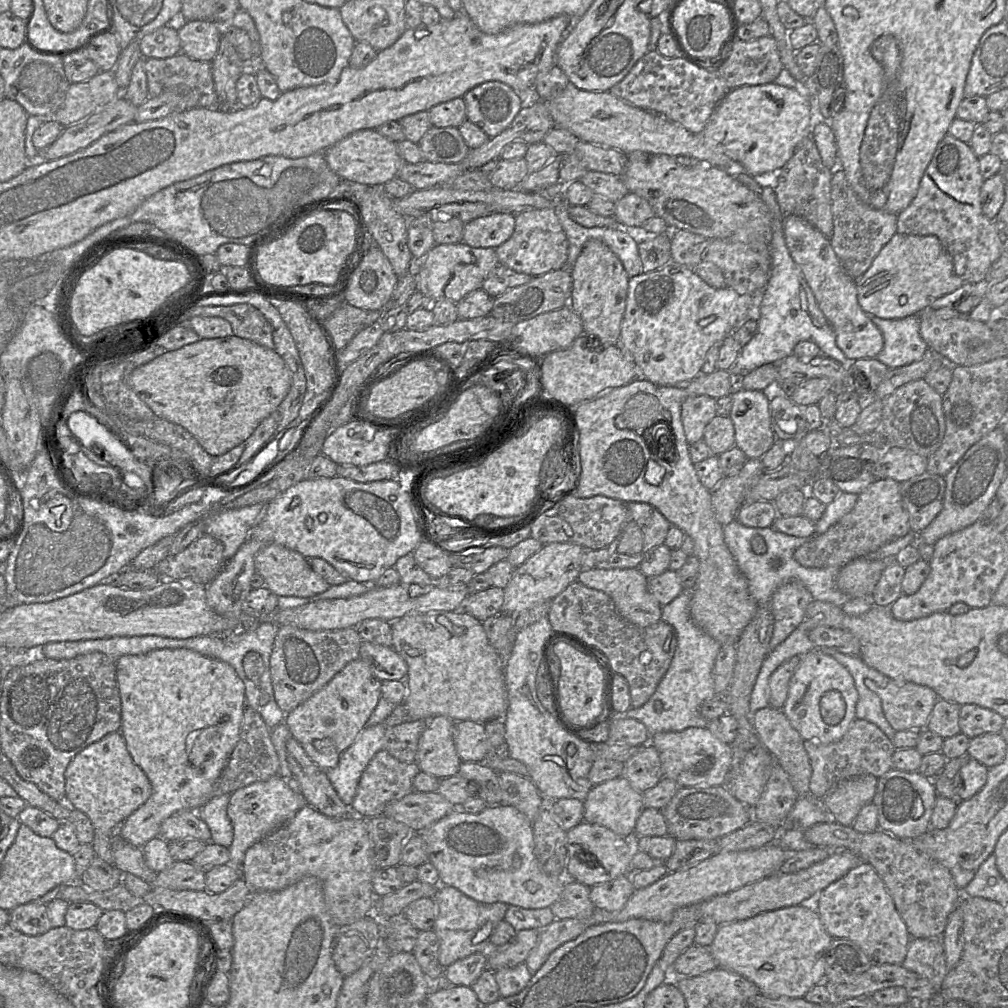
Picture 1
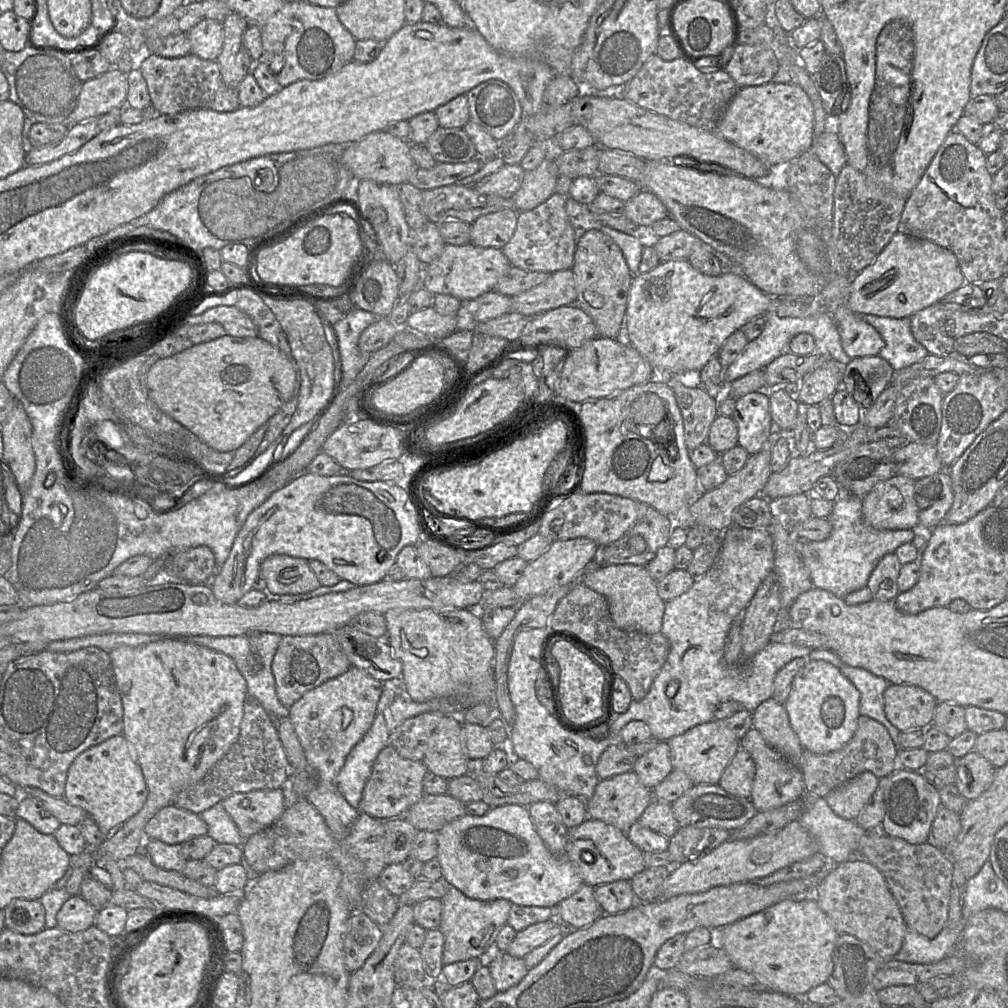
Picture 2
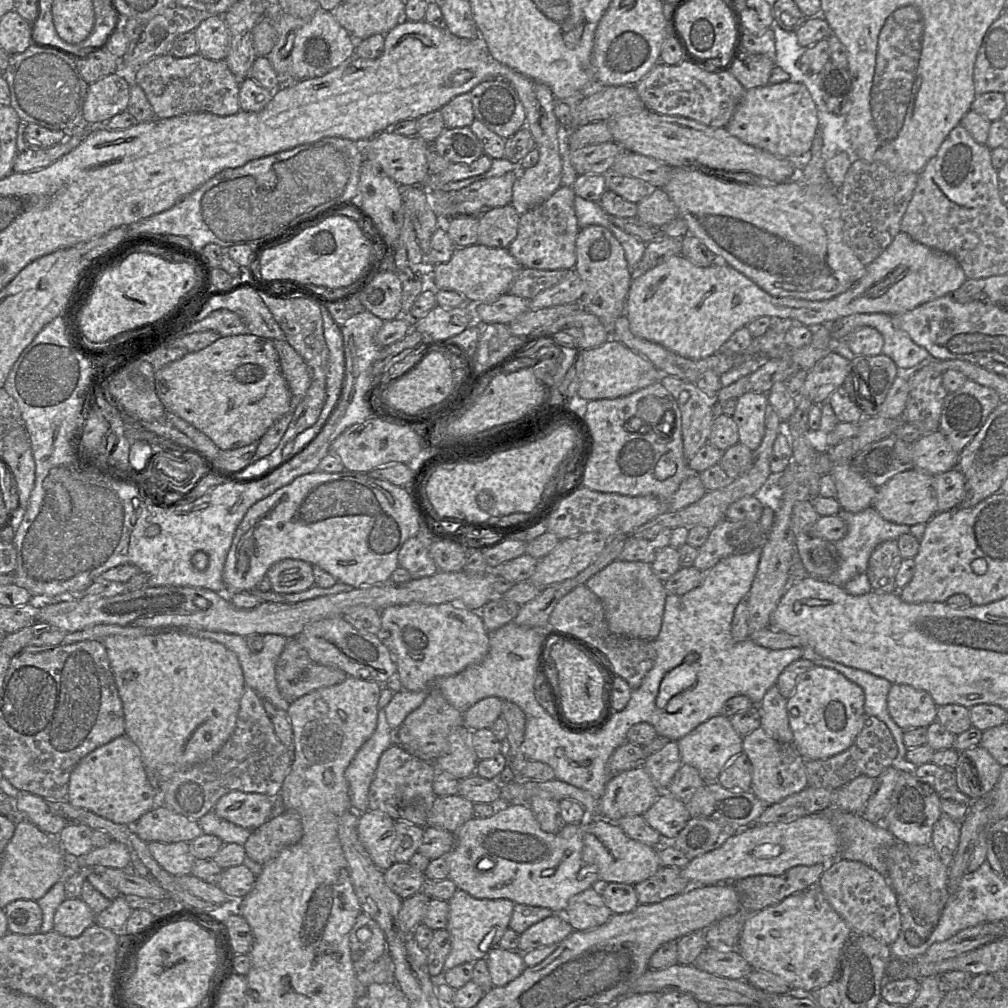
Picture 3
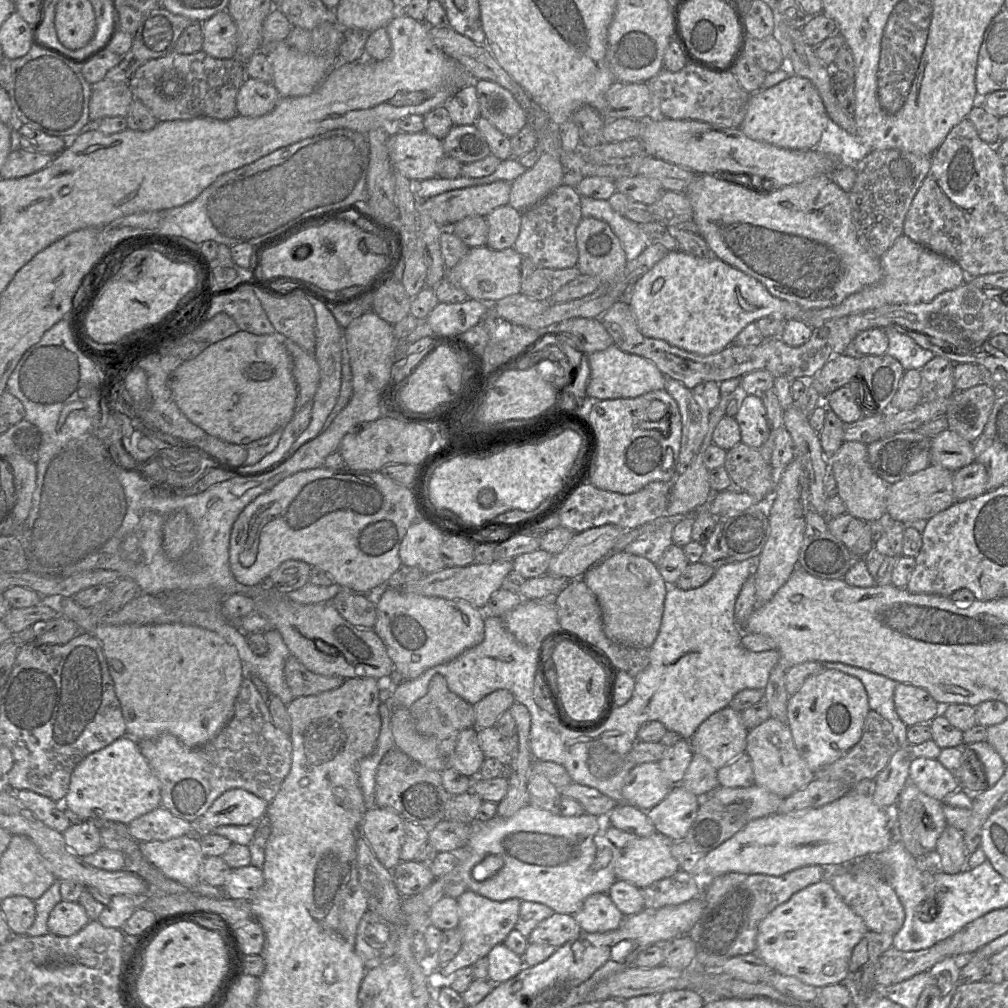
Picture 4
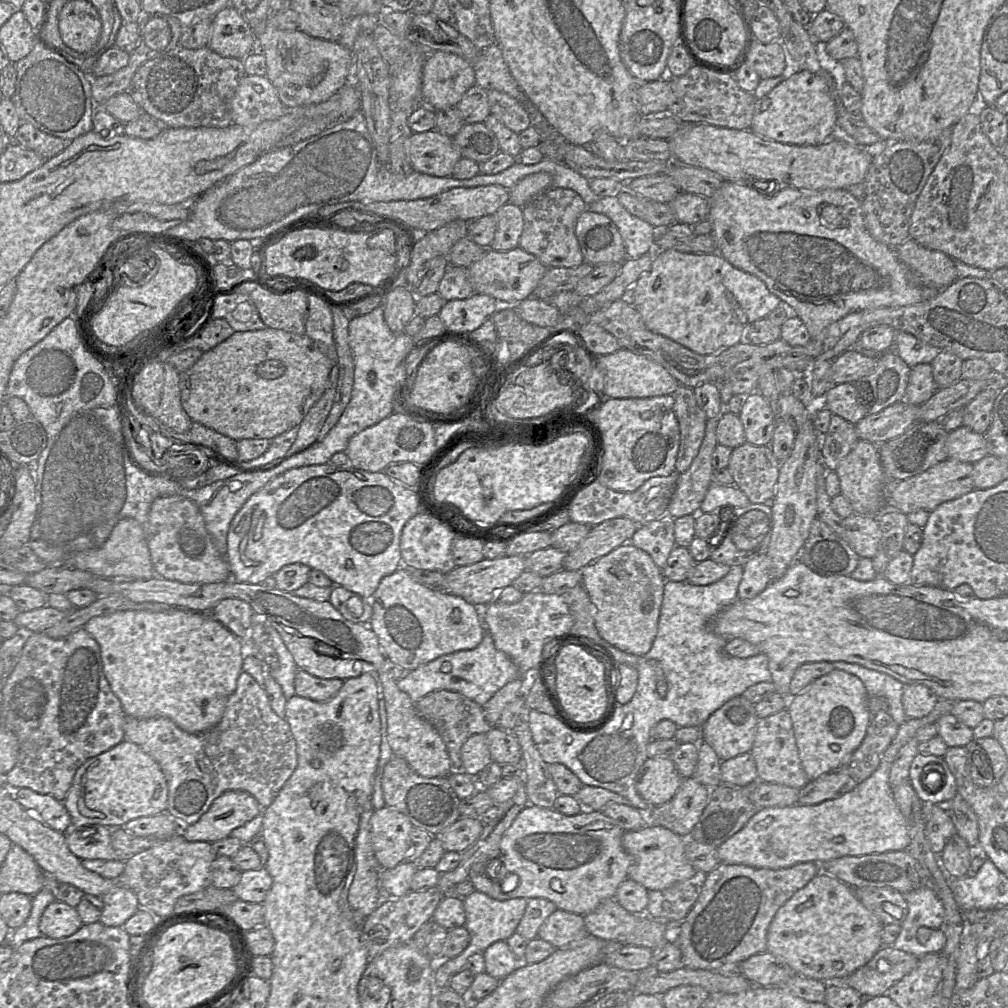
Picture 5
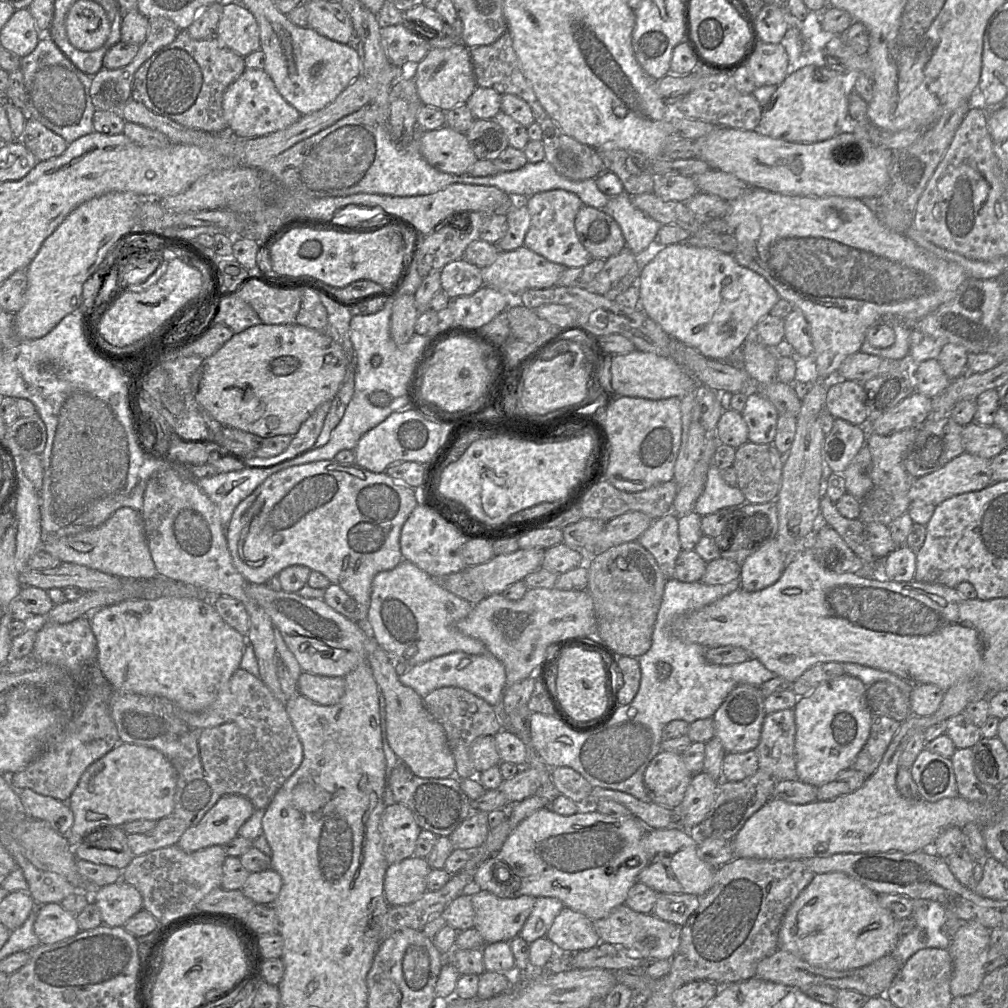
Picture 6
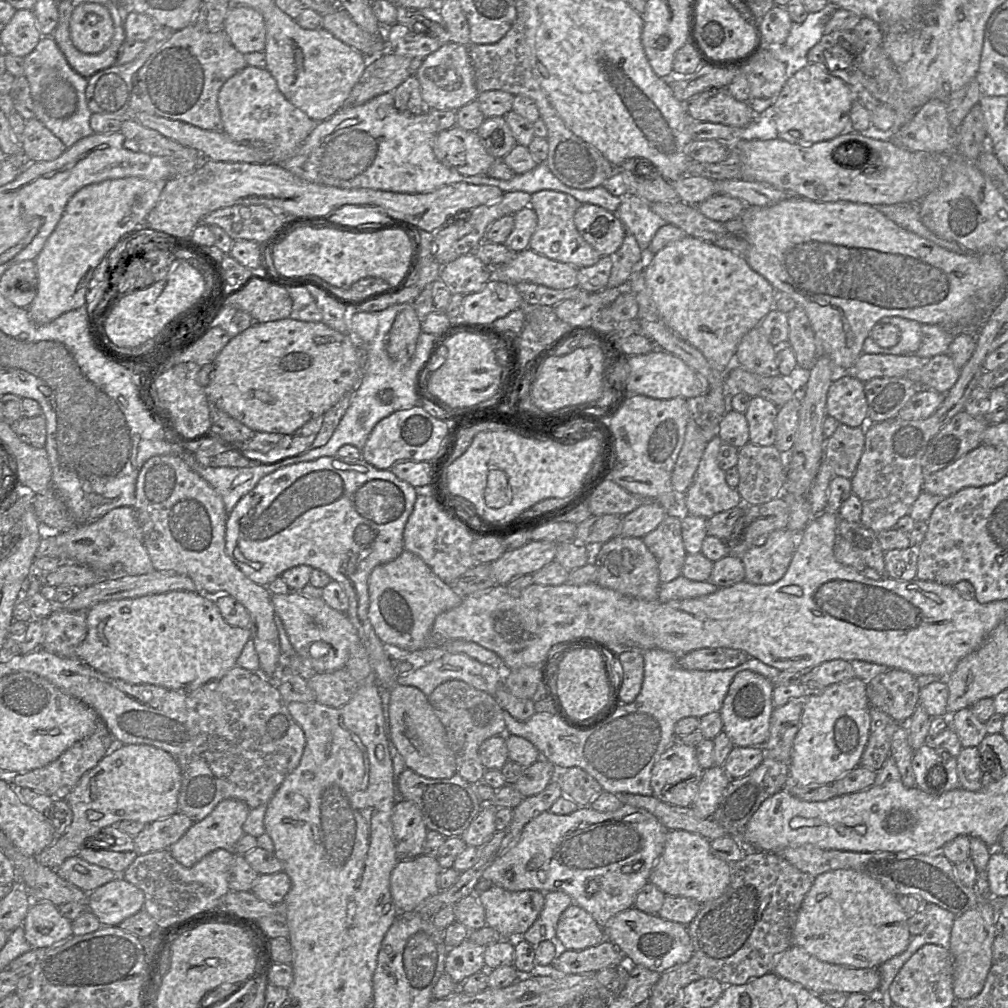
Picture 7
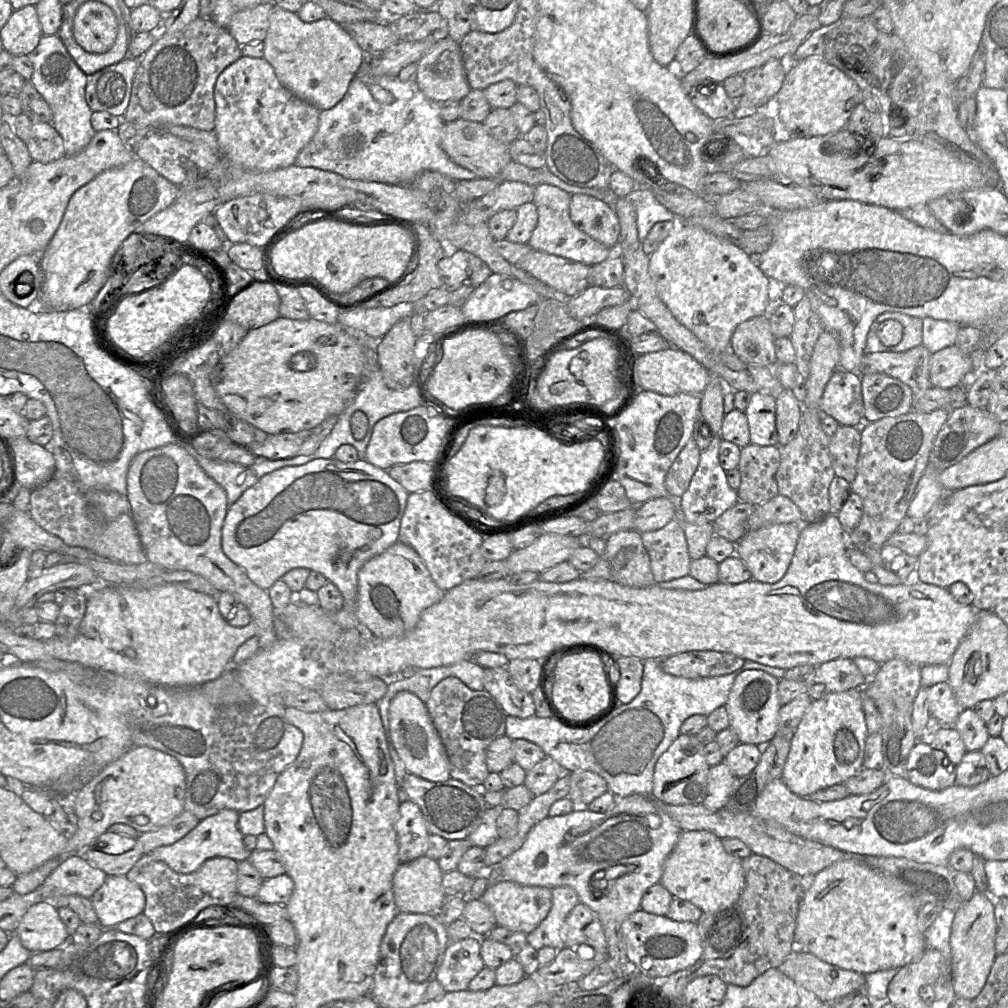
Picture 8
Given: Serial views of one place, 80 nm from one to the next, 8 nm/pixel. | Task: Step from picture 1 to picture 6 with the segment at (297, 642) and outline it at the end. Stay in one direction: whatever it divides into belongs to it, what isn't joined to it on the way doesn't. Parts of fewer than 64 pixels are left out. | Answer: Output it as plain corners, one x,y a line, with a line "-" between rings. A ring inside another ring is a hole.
302,671
298,679
301,695
320,705
335,705
346,690
346,679
342,676
322,676

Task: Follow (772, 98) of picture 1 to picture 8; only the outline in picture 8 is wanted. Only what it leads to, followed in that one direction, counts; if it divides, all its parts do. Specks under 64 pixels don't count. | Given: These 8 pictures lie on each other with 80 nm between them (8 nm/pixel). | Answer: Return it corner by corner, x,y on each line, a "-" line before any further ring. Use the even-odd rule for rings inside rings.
809,56
795,62
787,72
777,93
779,118
793,136
821,136
845,129
864,92
839,68
819,56

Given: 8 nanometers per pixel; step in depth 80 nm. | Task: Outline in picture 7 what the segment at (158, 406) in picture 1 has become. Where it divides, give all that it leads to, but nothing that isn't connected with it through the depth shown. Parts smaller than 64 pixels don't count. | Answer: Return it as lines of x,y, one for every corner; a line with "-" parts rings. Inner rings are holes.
286,318
276,321
253,324
244,332
232,338
222,349
213,363
214,369
210,376
210,383
205,388
209,403
215,405
217,408
224,411
229,416
238,420
255,432
292,434
310,419
324,415
324,413
333,407
344,394
354,392
362,375
364,374
366,351
359,338
354,335
350,335
349,333
340,333
328,327
321,321
304,322

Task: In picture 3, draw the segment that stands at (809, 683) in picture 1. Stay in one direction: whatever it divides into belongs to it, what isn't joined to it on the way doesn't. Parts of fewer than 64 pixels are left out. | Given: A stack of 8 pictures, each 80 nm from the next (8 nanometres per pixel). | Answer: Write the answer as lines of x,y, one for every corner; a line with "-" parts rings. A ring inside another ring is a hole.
814,665
801,674
786,704
793,745
798,754
804,760
821,760
846,750
862,727
863,704
861,687
834,669

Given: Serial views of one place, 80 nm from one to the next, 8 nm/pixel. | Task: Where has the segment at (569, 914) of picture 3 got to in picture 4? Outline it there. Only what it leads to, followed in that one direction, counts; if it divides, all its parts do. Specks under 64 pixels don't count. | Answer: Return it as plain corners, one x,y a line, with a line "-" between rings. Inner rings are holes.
594,893
587,897
574,915
581,930
587,933
603,933
617,929
624,919
607,893

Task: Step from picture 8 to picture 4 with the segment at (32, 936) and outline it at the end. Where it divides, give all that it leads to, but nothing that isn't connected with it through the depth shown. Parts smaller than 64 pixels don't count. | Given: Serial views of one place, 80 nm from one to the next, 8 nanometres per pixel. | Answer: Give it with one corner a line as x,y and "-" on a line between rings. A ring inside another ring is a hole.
60,901
51,911
47,926
57,936
71,936
90,922
84,907
79,902

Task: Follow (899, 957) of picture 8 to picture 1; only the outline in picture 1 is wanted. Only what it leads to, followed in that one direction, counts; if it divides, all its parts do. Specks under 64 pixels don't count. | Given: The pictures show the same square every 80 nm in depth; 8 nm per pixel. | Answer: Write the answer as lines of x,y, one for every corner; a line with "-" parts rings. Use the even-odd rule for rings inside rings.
811,901
765,911
744,920
720,925
709,949
718,967
731,970
753,982
761,994
771,998
801,998
825,979
826,953
831,941
832,936
823,927

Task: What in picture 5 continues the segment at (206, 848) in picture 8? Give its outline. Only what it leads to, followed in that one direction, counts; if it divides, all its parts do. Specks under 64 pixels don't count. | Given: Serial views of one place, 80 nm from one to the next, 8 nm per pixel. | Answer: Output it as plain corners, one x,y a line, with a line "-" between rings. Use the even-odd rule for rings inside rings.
226,791
213,801
197,822
183,826
180,833
190,842
218,841
228,837
233,829
244,825
263,810
257,799
248,792

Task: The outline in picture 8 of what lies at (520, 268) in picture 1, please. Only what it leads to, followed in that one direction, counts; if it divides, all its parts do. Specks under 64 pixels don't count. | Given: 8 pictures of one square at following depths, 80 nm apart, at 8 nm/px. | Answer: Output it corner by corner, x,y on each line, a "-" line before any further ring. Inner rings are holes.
549,184
535,186
532,201
537,207
538,222
528,241
528,245
537,251
546,252
587,266
603,262
614,252
602,243
578,229
570,219
569,206
571,195

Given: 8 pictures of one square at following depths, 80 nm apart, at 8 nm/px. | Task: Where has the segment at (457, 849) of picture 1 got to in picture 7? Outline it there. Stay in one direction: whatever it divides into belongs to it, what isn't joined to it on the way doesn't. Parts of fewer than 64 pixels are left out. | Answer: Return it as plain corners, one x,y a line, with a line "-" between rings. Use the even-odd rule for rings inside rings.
623,804
618,810
613,812
598,812
589,806
578,807
577,810
569,815
559,815
551,813
550,811
545,811
524,826
518,840
504,854
498,857
488,868
485,869
481,878
491,881
494,886
513,892
524,890
537,890
543,893
564,892
572,898
574,904
589,912
597,924
603,929
607,921
612,916
634,906
638,892
646,883
649,882
651,870
662,853
667,831
668,830
654,815
645,809
627,804

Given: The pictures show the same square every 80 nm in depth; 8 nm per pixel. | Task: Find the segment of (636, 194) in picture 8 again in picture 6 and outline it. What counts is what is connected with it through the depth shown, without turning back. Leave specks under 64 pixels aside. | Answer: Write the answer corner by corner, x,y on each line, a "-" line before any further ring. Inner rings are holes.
625,191
619,195
609,197
606,206
600,209
613,217
619,224
625,239
626,247
628,247
636,256
642,254
651,245
652,241
657,237
662,224
638,208
632,202
630,195

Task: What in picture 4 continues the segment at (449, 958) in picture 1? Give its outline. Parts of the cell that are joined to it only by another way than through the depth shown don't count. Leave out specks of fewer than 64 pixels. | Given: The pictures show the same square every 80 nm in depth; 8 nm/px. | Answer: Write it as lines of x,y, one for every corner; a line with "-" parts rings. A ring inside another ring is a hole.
466,890
457,898
457,903
459,911
457,929
462,936
462,946
452,960
436,969
434,977
437,978
439,983
450,979
457,970
471,966
478,959
486,957
494,946
503,943
518,920
521,900
494,901
471,890

